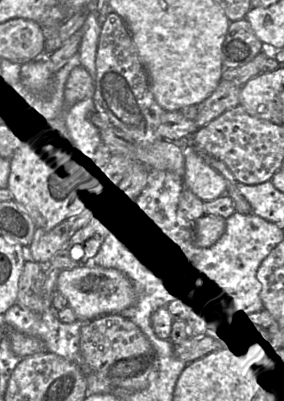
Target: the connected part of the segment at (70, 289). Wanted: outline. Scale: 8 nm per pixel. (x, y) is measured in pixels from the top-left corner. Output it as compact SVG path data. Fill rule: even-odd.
M101 266L61 270L57 278L57 291L66 297L78 320L91 321L104 315L120 314L136 302L130 280L117 269Z

